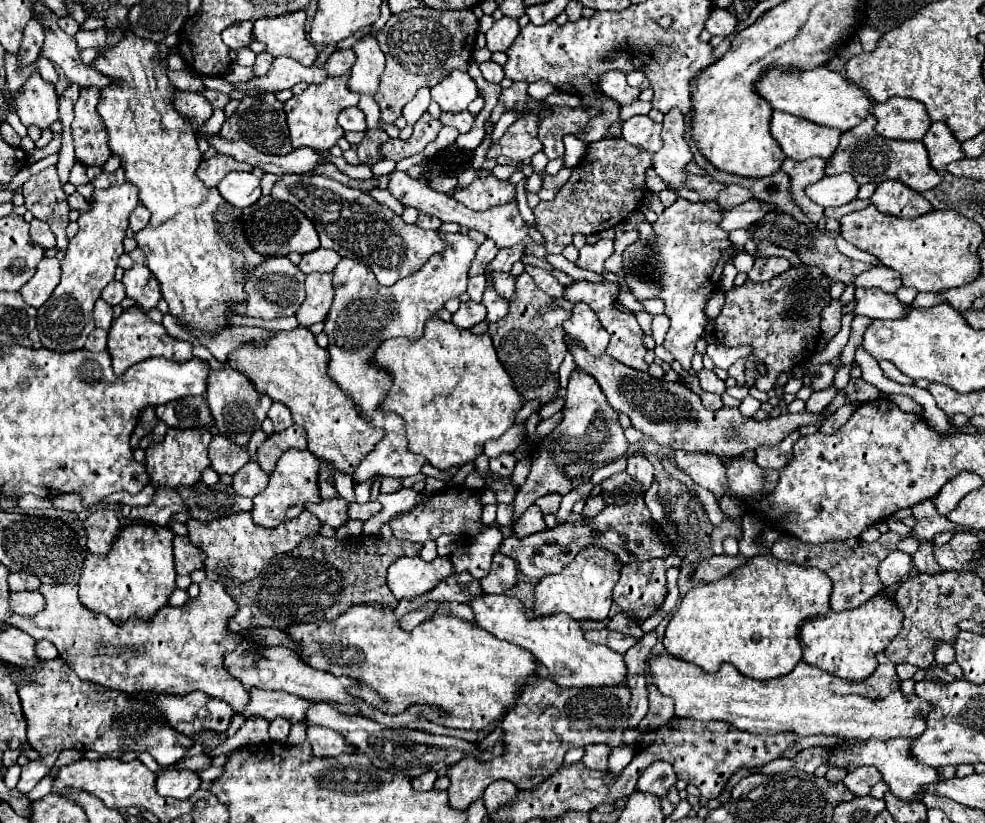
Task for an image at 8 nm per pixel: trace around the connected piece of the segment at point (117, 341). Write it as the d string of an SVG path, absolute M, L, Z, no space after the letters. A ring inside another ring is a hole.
M138 306L126 308L118 318L114 318L108 330L108 352L112 356L112 370L116 376L124 374L132 364L148 360L152 356L162 356L174 362L188 362L192 360L192 344L170 338L162 324L152 322Z

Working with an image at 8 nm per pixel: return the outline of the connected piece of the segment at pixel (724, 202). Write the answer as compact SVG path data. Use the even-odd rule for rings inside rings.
M728 186L724 190L720 190L720 196L718 196L718 206L720 210L728 210L728 206L738 206L738 204L744 204L752 198L752 192L750 190L744 190L740 186Z

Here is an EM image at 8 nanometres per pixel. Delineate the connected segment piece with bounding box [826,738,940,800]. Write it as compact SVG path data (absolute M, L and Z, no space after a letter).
M870 738L866 742L858 742L850 748L838 748L838 746L830 748L830 758L826 760L826 764L834 766L834 768L842 768L846 772L852 772L860 766L874 766L882 774L884 782L890 786L892 794L896 794L902 800L910 800L922 786L940 780L936 768L924 766L910 756L910 746L912 746L912 742L908 742L908 738L892 738L892 740Z

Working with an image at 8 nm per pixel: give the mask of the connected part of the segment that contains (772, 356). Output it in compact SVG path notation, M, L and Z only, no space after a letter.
M808 264L790 266L788 272L778 274L776 278L772 278L768 282L746 280L740 288L732 288L726 292L726 304L720 312L720 316L714 320L714 338L724 346L752 344L754 356L760 358L768 366L768 374L758 376L756 388L762 392L768 392L768 390L772 390L778 374L808 362L810 356L816 352L818 338L820 338L820 312L832 300L830 286L832 286L832 280L818 266L808 266Z

